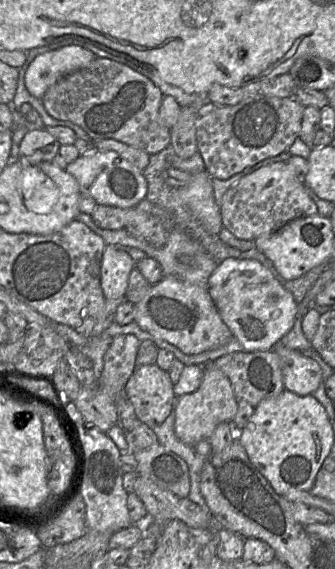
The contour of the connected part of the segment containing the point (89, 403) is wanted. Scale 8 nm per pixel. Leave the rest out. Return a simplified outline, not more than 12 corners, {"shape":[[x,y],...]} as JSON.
{"shape":[[115,336],[96,384],[74,404],[88,427],[118,424],[117,395],[136,369],[140,342]]}

